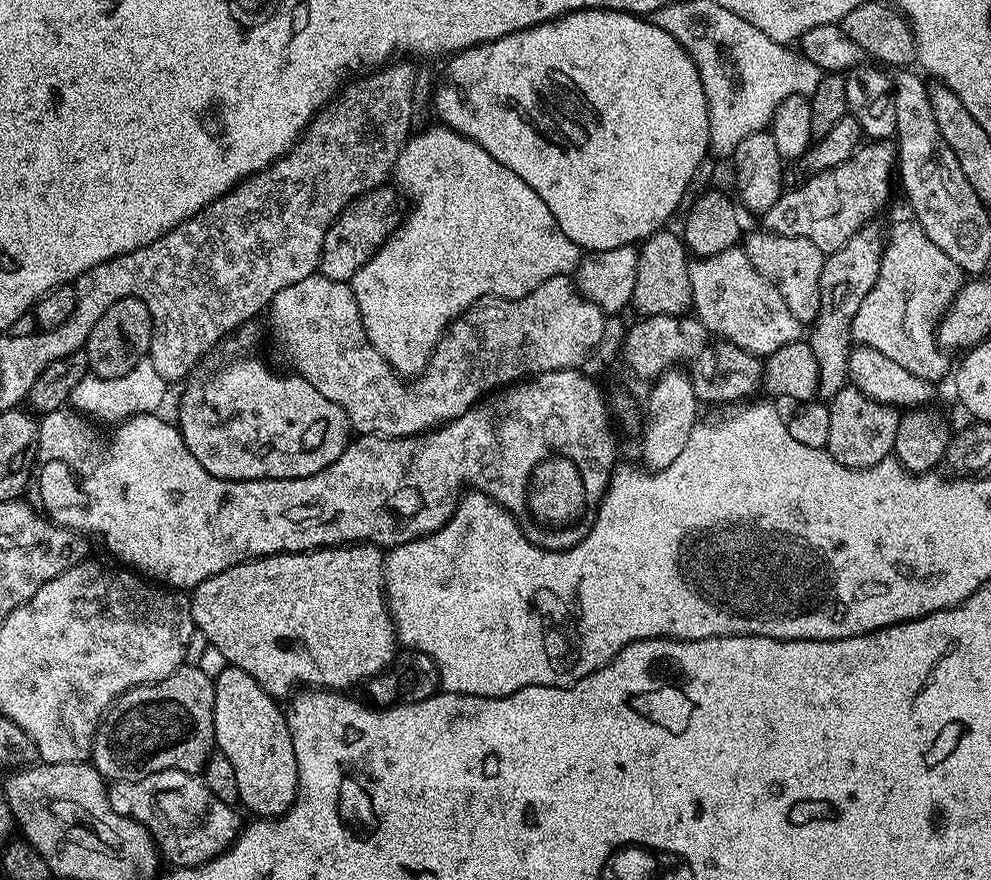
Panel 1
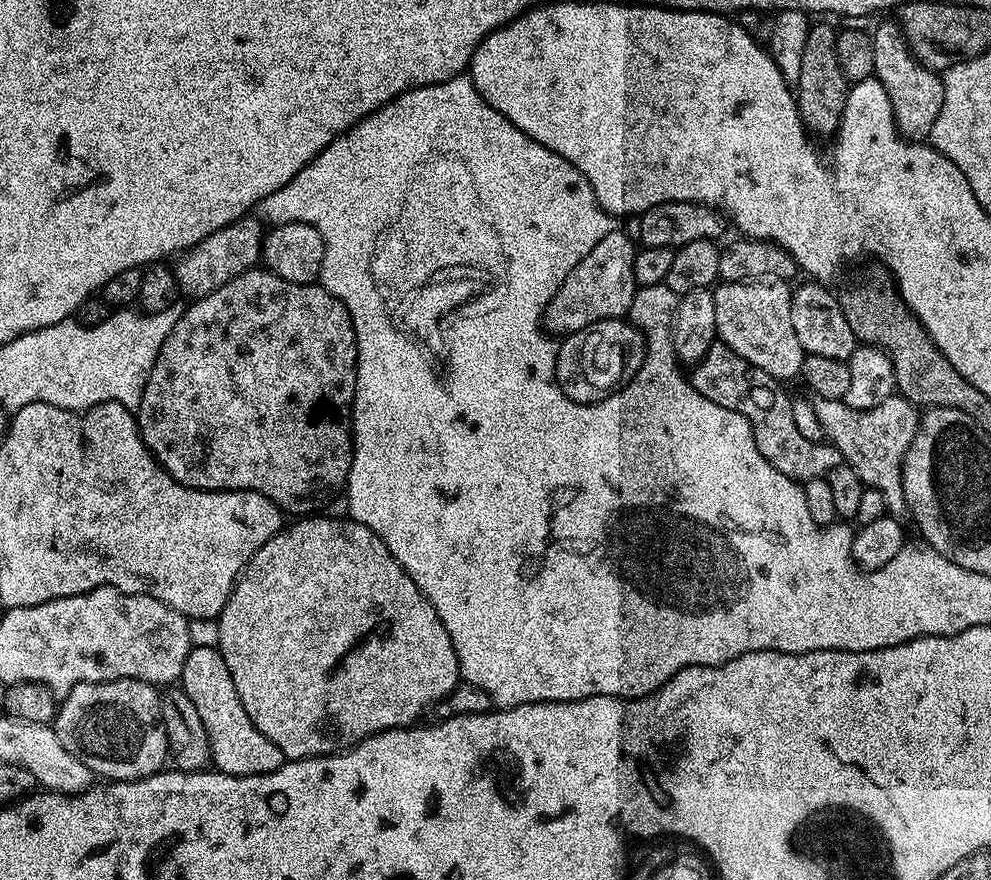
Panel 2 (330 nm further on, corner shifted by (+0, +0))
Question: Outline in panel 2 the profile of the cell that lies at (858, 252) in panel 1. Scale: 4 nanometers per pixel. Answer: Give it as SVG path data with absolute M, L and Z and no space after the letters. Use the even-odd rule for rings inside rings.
M884 22L873 29L874 42L874 72L873 77L882 83L890 98L894 110L896 128L906 140L924 142L929 139L934 130L934 122L938 120L945 102L944 81L941 75L917 62L916 56L909 50L904 33L895 22Z

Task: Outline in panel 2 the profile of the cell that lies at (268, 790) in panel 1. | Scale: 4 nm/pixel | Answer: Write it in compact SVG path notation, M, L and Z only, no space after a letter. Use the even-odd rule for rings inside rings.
M193 646L186 662L182 666L182 674L178 681L179 687L194 702L202 718L202 726L206 726L206 734L210 738L210 750L212 751L212 764L215 771L225 772L227 776L265 776L271 772L277 772L286 758L254 722L250 722L250 714L246 714L246 706L242 706L242 698L238 698L238 690L234 690L234 678L230 678L230 670L226 670L226 662L222 658L219 647L200 648Z

